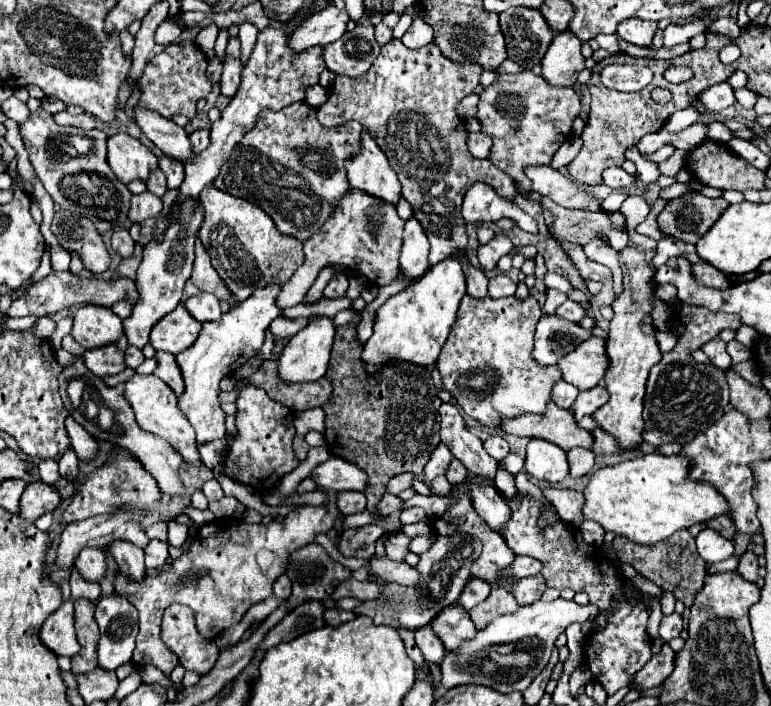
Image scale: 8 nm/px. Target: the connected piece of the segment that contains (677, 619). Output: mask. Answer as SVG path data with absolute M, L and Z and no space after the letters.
M670 614L670 616L664 616L662 618L662 624L660 624L660 638L664 642L670 642L672 638L678 638L682 632L682 616L680 614Z

